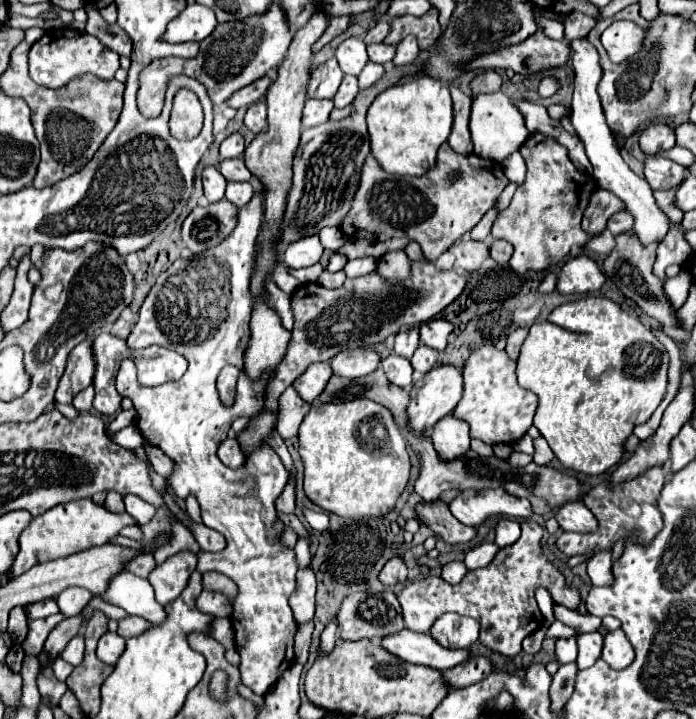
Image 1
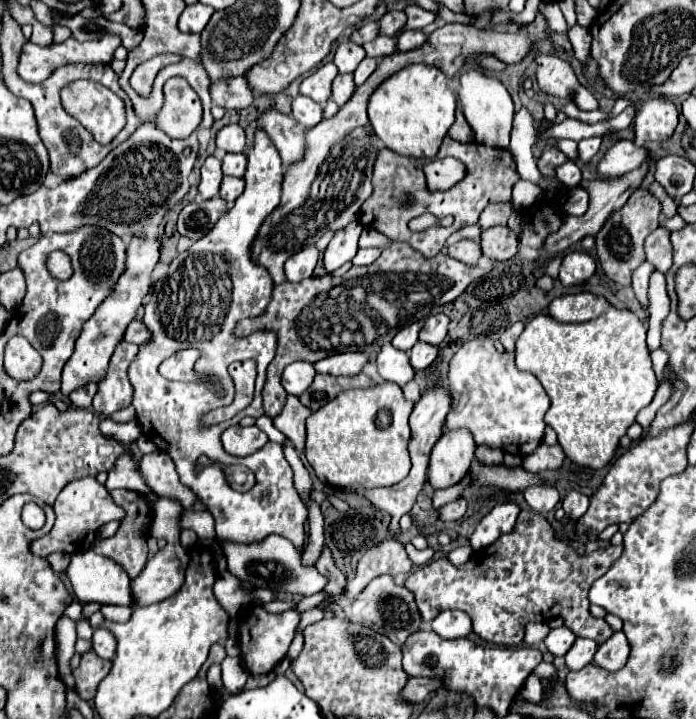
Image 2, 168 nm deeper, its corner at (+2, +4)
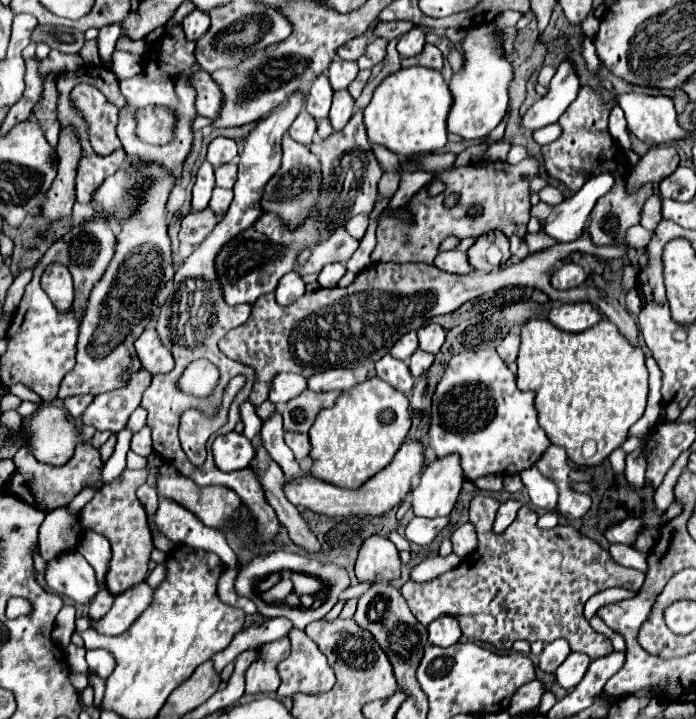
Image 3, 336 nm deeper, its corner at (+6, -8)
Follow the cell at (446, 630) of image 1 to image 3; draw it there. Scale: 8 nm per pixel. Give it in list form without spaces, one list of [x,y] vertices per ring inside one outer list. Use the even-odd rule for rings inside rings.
[[[441,616],[433,620],[427,626],[427,630],[429,630],[429,642],[435,646],[453,646],[461,638],[459,624],[453,616]]]

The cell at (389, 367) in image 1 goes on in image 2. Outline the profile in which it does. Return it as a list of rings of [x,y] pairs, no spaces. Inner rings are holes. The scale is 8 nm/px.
[[[383,346],[377,356],[377,368],[379,376],[389,382],[381,382],[367,390],[347,390],[341,392],[337,398],[333,398],[329,404],[325,404],[321,410],[313,412],[307,418],[307,442],[305,442],[305,456],[311,468],[315,470],[315,476],[323,482],[327,482],[333,488],[357,492],[357,490],[369,490],[369,488],[385,488],[401,482],[411,468],[409,462],[409,412],[413,408],[413,402],[405,400],[399,386],[407,384],[415,370],[409,364],[409,354],[403,350],[397,350],[393,346]]]

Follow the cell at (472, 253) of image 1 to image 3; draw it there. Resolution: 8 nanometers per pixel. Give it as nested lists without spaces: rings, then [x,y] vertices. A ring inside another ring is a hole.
[[[449,250],[449,252],[439,252],[433,262],[439,270],[449,272],[449,274],[469,274],[473,268],[469,266],[467,254],[459,250]]]

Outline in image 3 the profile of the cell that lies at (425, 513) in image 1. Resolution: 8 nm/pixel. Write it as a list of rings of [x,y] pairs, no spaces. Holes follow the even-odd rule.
[[[301,392],[283,406],[283,428],[287,432],[309,432],[319,410],[335,404],[339,392]]]

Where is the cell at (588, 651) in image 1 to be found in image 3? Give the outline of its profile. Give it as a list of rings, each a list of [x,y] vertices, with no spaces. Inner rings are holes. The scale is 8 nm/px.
[[[571,652],[571,656],[567,656],[567,660],[557,668],[557,682],[561,688],[575,688],[581,678],[585,676],[587,672],[587,666],[589,666],[591,658],[581,654],[581,652]]]

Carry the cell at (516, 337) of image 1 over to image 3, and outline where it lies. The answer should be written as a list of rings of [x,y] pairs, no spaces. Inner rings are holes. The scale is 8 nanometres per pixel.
[[[507,334],[507,336],[503,338],[503,342],[497,346],[497,354],[499,354],[501,360],[507,362],[507,364],[515,362],[517,352],[519,352],[519,336],[517,336],[517,334]]]

